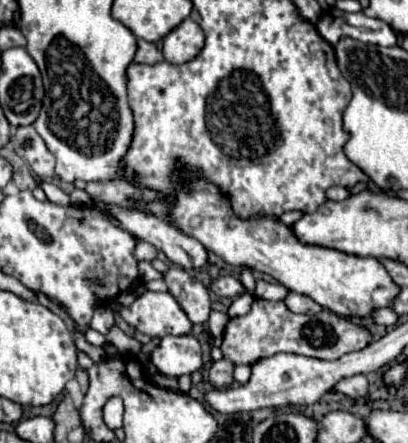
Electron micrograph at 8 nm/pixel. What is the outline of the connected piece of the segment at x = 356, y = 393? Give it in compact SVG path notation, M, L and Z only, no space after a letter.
M350 376L350 378L342 378L334 390L350 396L350 398L362 398L368 394L368 378L366 376Z

